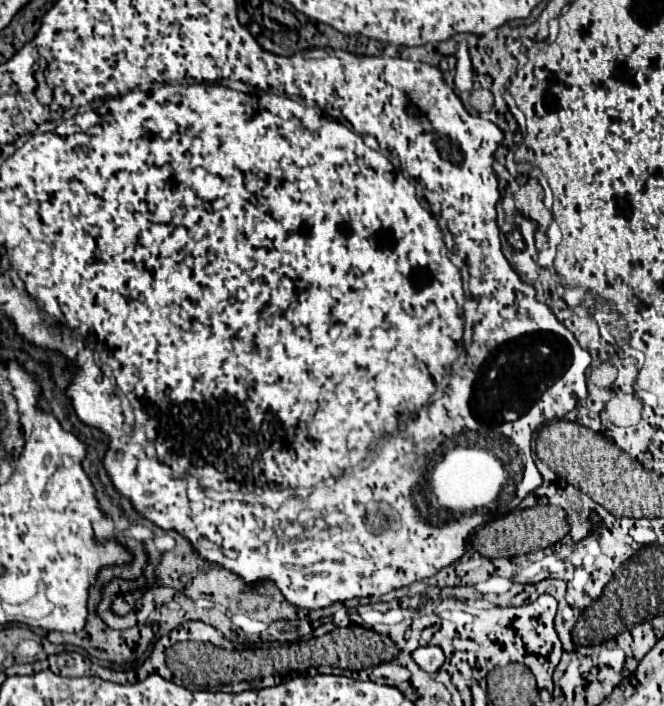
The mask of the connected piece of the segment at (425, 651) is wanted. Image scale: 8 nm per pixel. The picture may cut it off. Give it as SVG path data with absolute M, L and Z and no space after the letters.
M421 646L411 652L411 658L425 672L437 672L445 662L445 654L439 646Z

